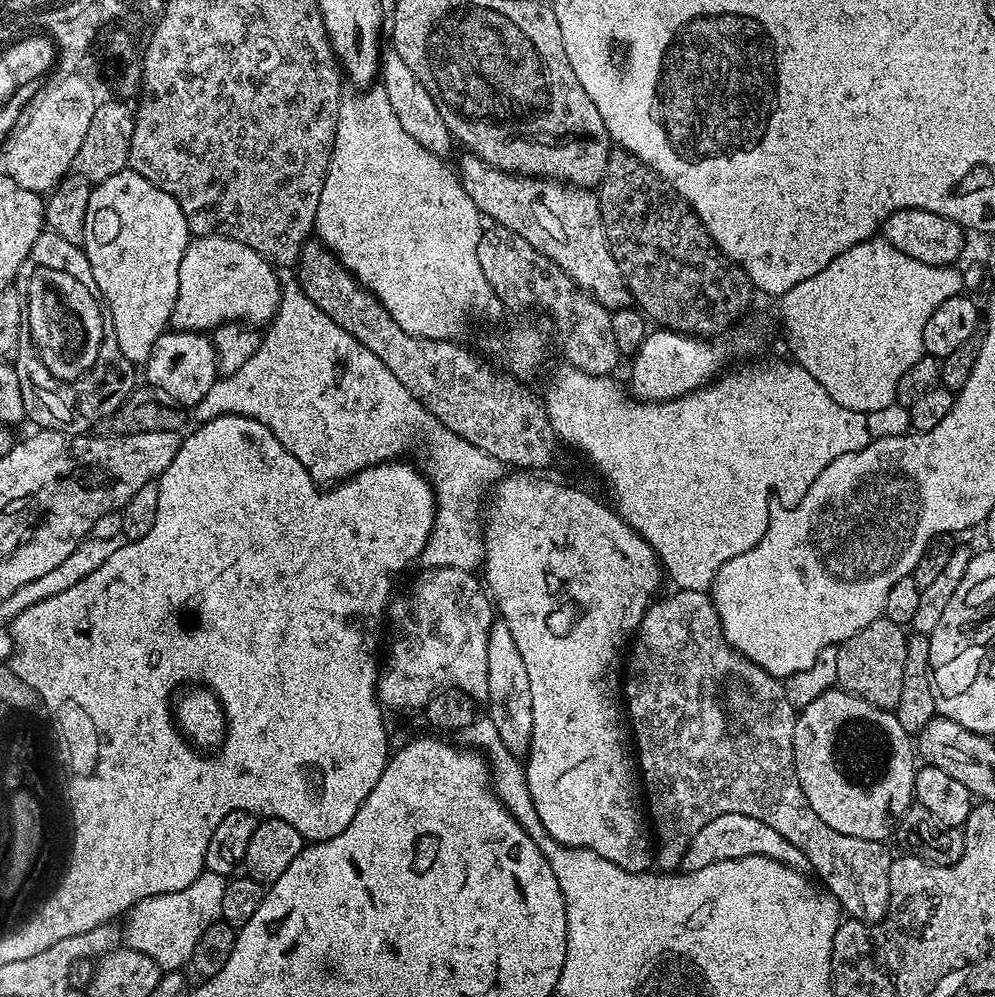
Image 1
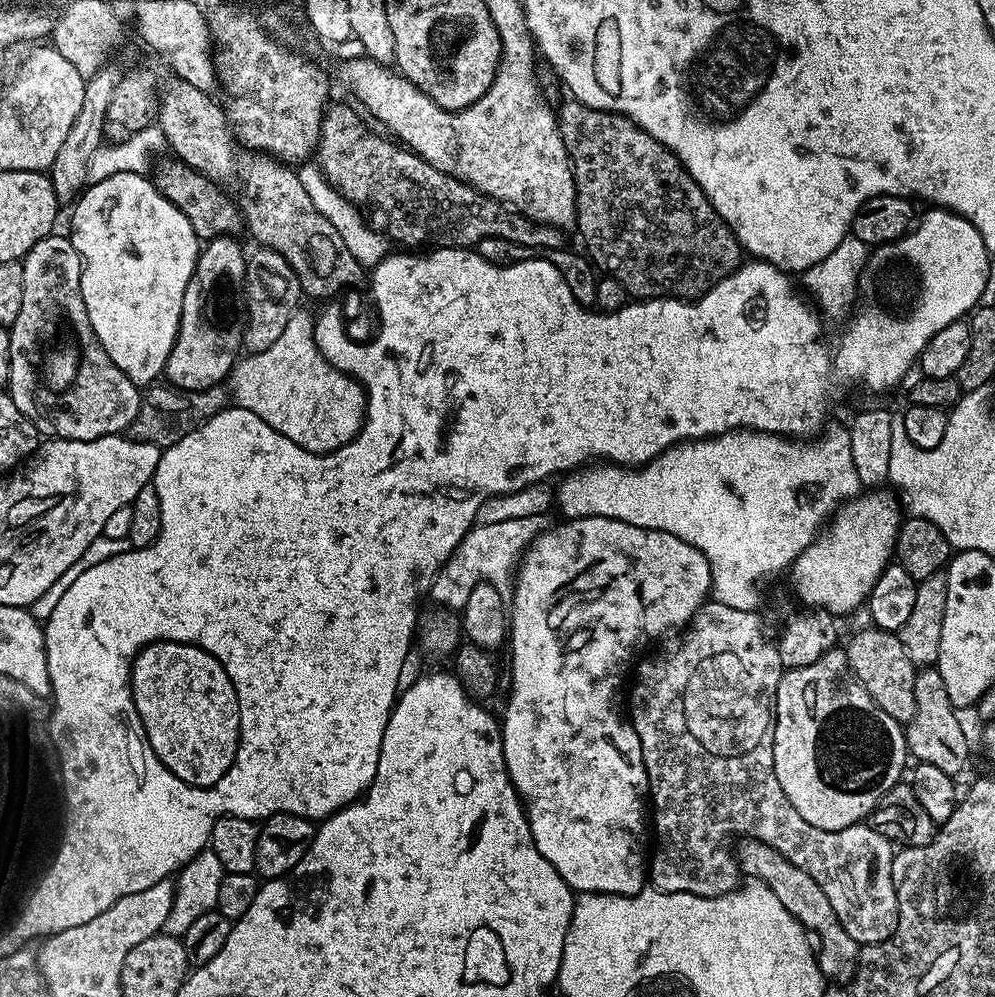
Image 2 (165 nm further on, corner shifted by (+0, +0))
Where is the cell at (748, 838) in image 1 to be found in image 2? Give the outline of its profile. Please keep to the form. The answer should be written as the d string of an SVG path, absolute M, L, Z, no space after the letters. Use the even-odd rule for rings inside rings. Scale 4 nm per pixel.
M744 838L737 844L740 845L737 848L735 845L734 855L741 873L745 877L763 880L768 884L770 890L778 894L778 902L782 902L782 906L786 906L786 910L790 910L790 914L794 914L796 921L814 937L818 945L816 964L824 975L825 981L851 980L858 971L861 945L857 944L854 938L850 938L842 922L838 922L834 914L834 906L830 906L830 898L826 898L826 890L822 890L822 886L818 886L818 882L814 882L814 878L810 878L806 870L794 866L794 862L790 862L778 850L774 850L761 840Z

